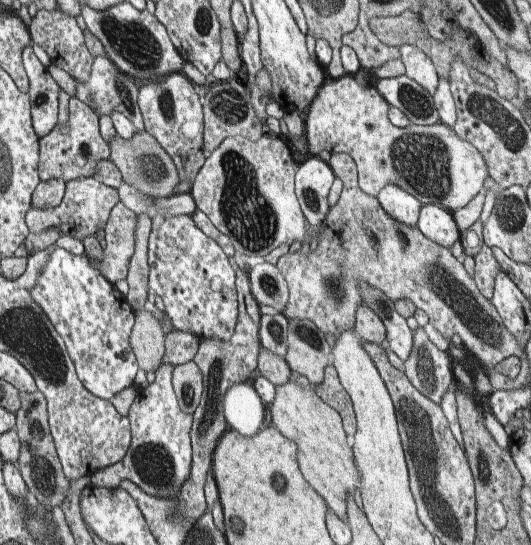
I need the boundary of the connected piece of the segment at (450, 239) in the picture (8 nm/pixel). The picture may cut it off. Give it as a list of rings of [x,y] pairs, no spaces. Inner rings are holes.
[[[423,205],[419,214],[419,223],[416,227],[436,244],[444,248],[451,248],[457,240],[461,240],[460,230],[454,216],[442,205]]]

